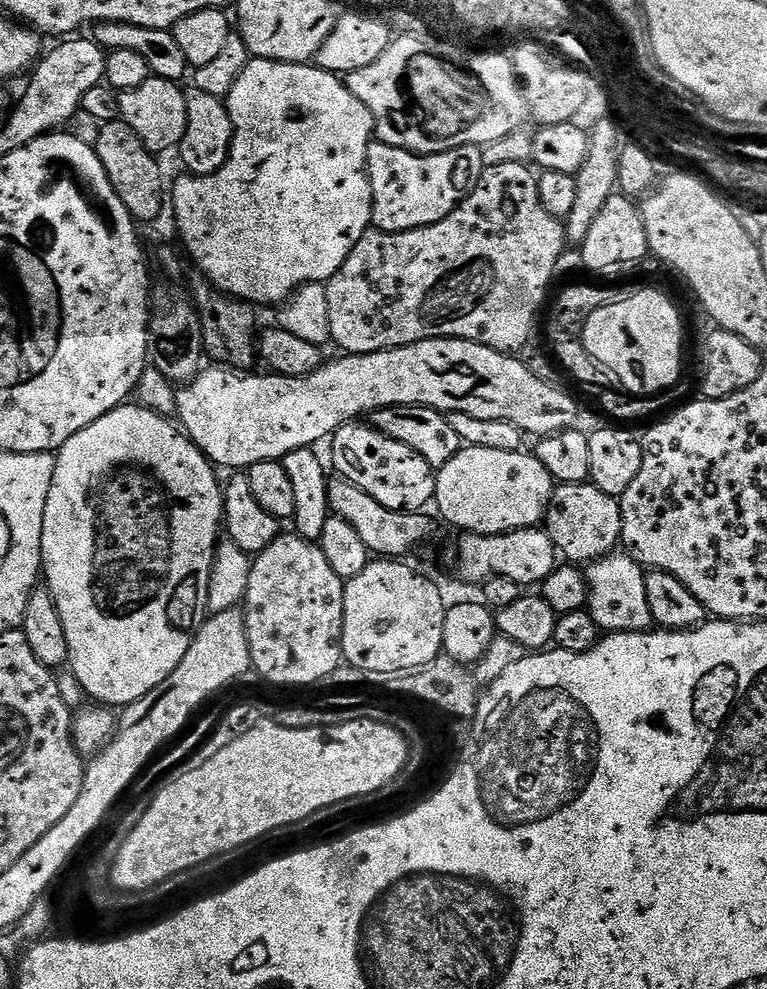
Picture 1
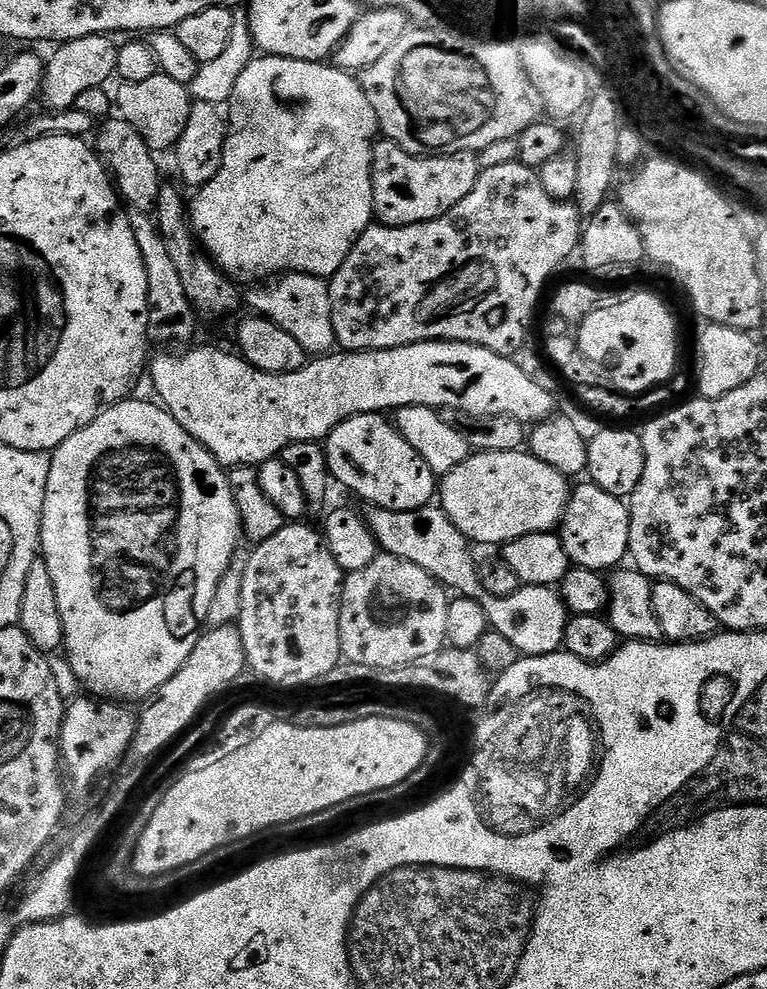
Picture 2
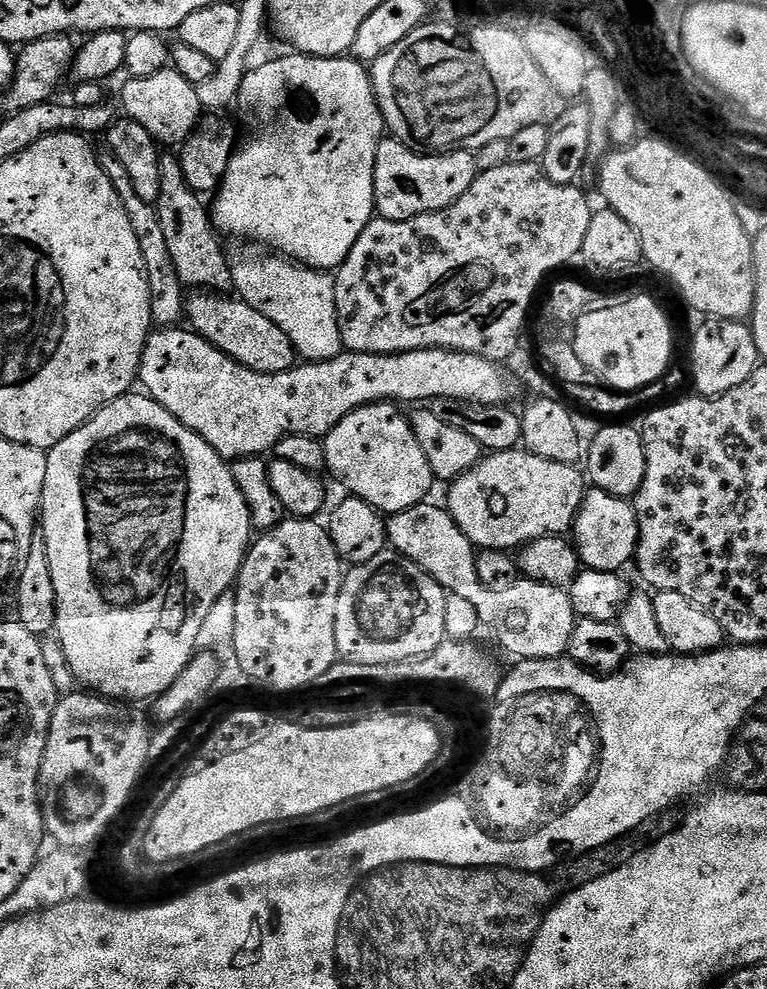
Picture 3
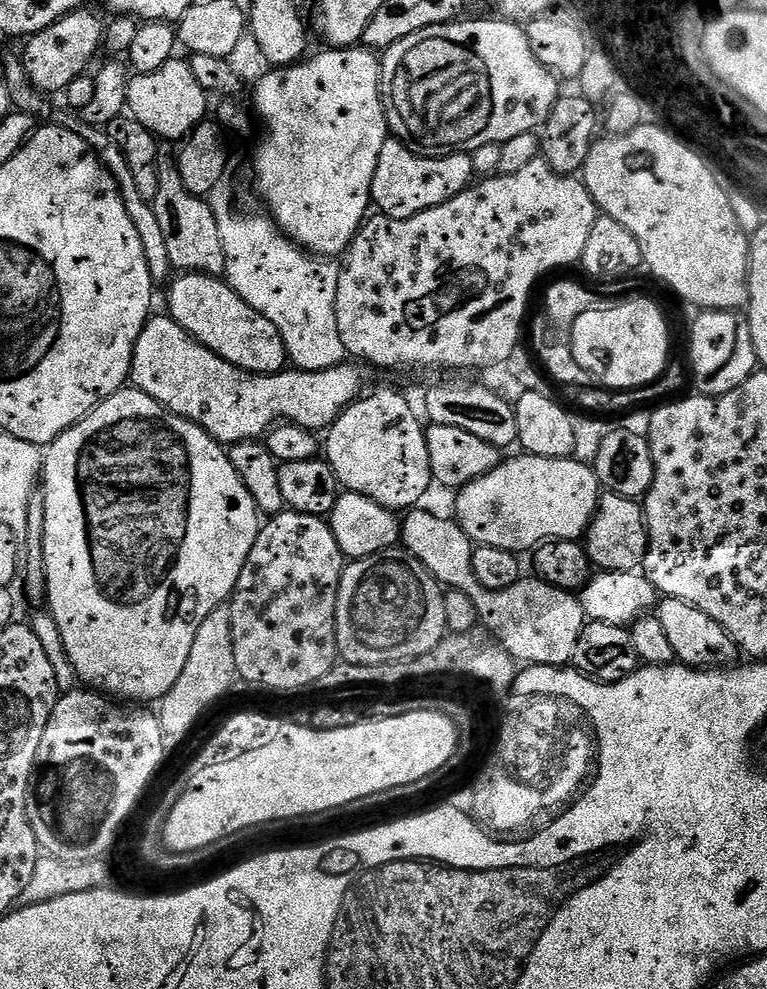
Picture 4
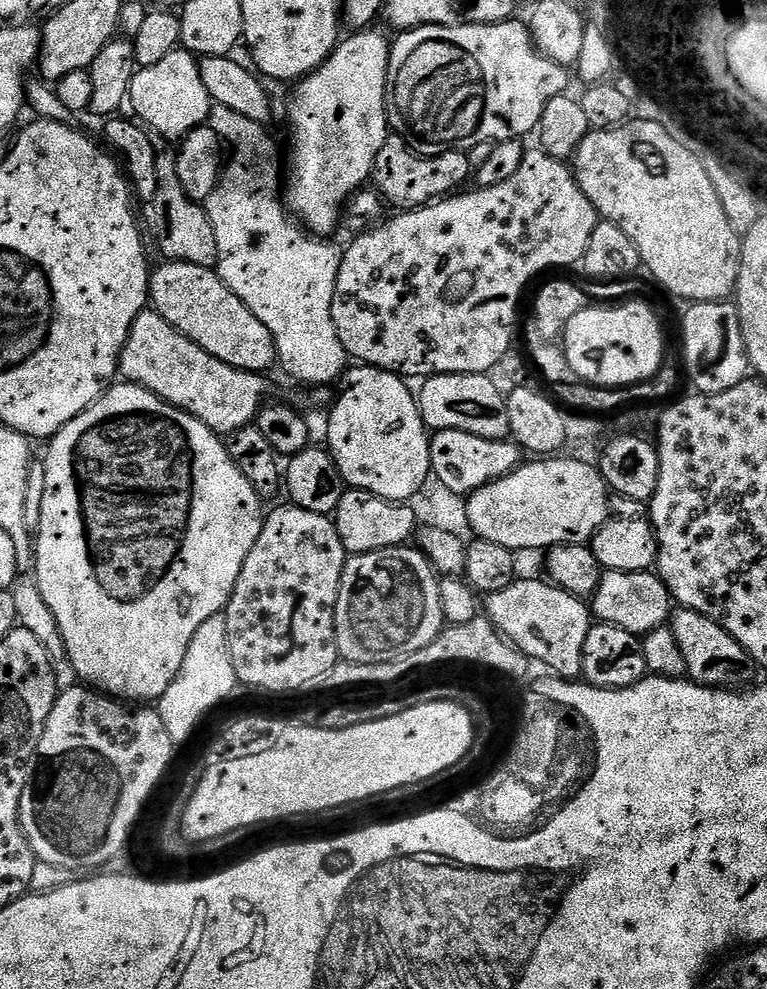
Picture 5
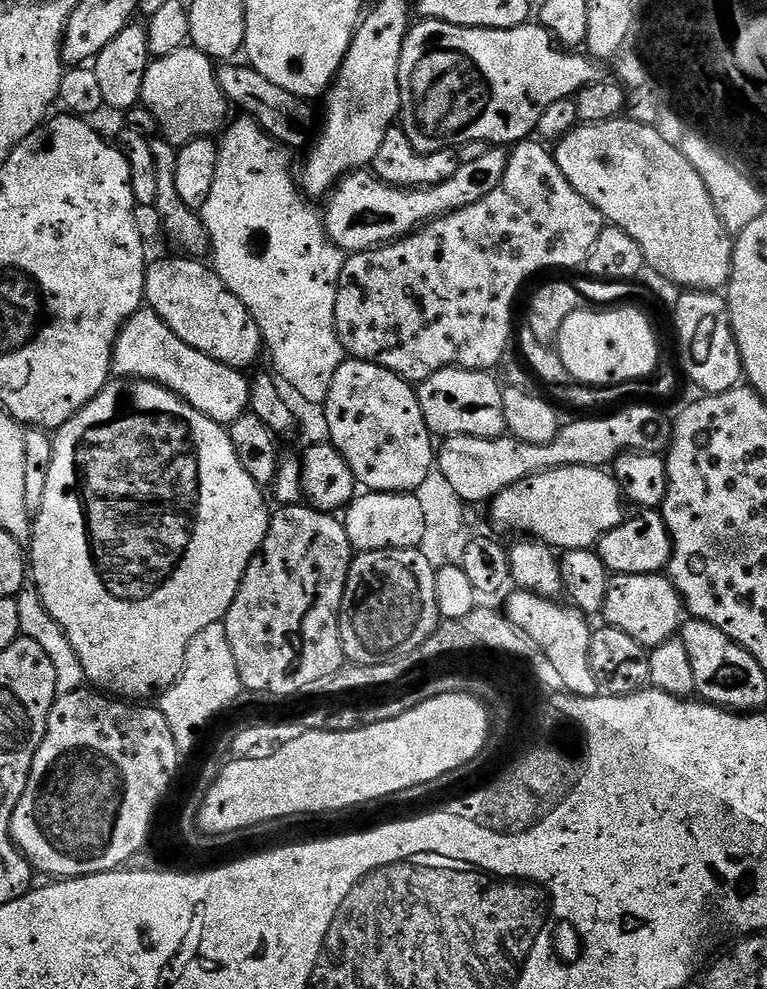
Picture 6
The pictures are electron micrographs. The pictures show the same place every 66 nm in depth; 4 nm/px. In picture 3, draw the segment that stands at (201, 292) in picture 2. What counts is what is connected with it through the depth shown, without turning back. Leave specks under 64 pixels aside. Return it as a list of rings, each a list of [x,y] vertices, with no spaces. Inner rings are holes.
[[[175,153],[161,155],[160,173],[162,185],[154,207],[179,281],[188,290],[208,289],[218,294],[229,293],[235,285],[233,265],[231,268],[224,254],[221,237],[212,223],[209,209],[205,204],[203,206],[203,199],[186,182],[179,157]]]

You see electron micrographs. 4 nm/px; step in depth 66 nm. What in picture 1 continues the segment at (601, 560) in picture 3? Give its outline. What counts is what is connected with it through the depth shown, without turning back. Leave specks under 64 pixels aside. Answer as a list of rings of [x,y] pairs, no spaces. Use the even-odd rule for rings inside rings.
[[[591,482],[583,484],[557,483],[552,490],[542,521],[557,553],[573,566],[587,566],[594,560],[615,553],[621,543],[622,514],[619,499],[602,494]]]

